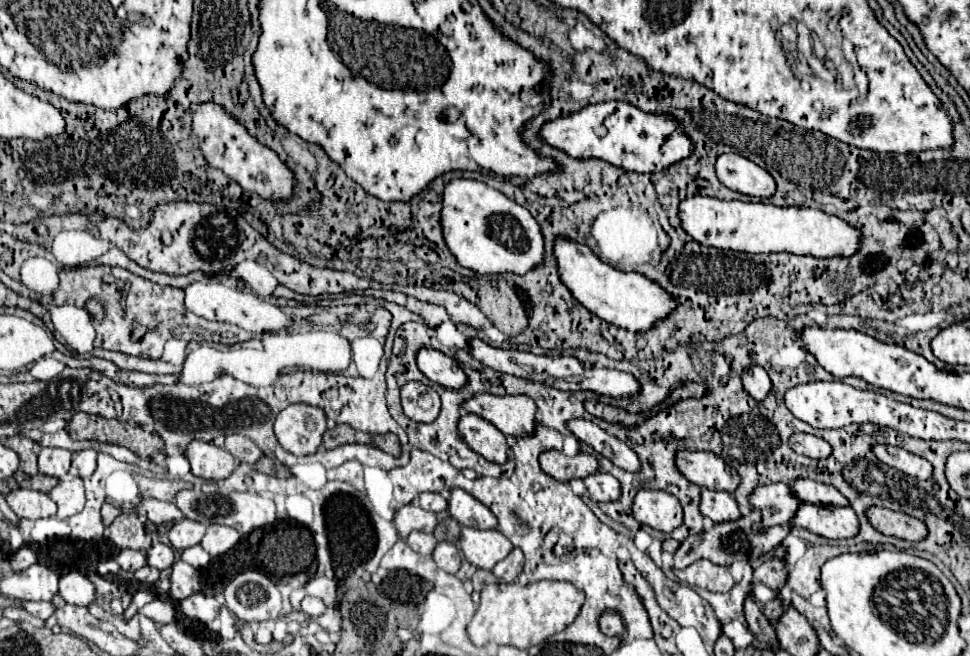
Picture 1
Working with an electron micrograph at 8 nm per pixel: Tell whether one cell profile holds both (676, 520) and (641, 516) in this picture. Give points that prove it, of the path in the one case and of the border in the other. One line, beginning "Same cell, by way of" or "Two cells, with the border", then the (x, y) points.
Same cell, by way of (652, 519), (645, 511)

